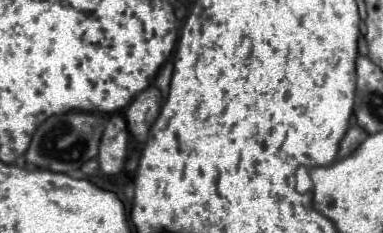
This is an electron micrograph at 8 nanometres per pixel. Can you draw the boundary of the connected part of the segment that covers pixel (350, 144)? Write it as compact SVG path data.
M350 127L348 133L344 135L344 139L340 141L340 151L338 157L348 157L364 139L366 139L366 131L362 131L360 127Z

